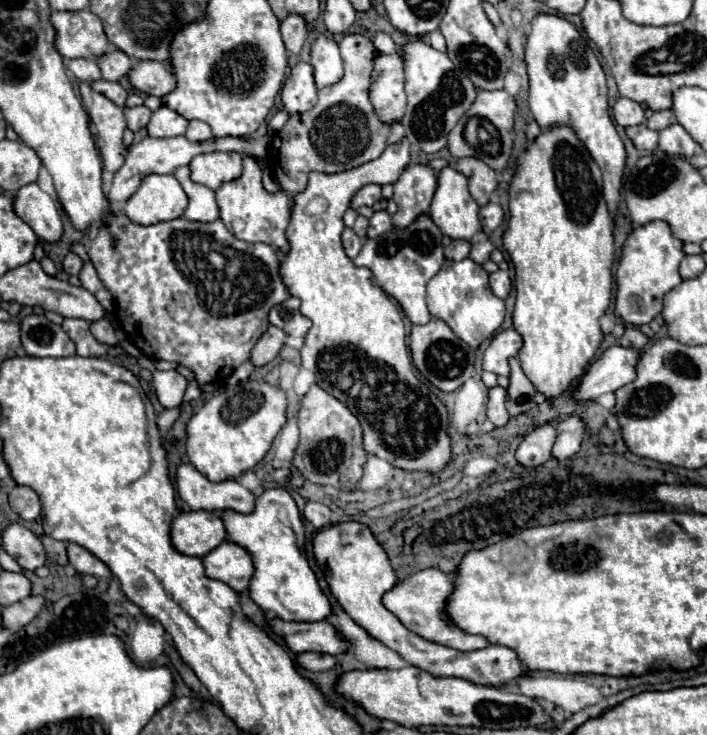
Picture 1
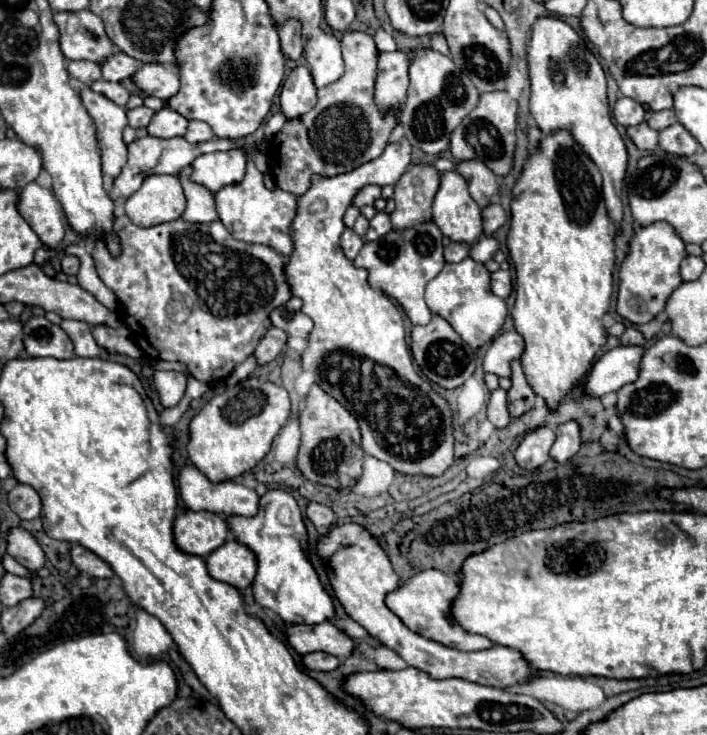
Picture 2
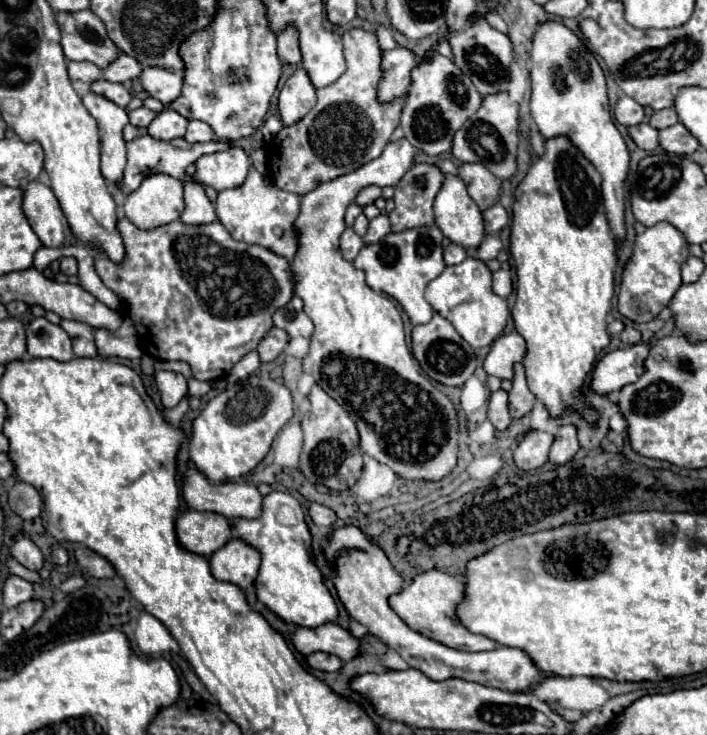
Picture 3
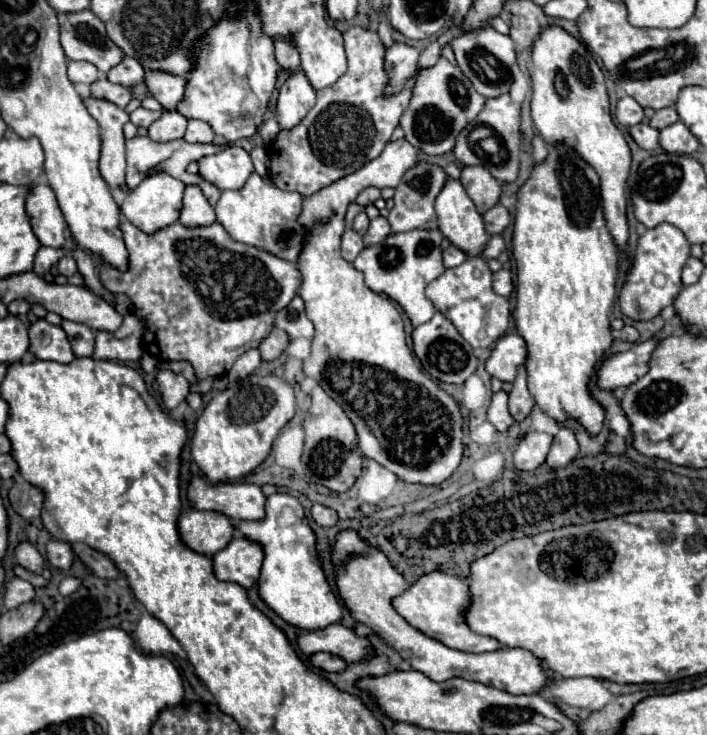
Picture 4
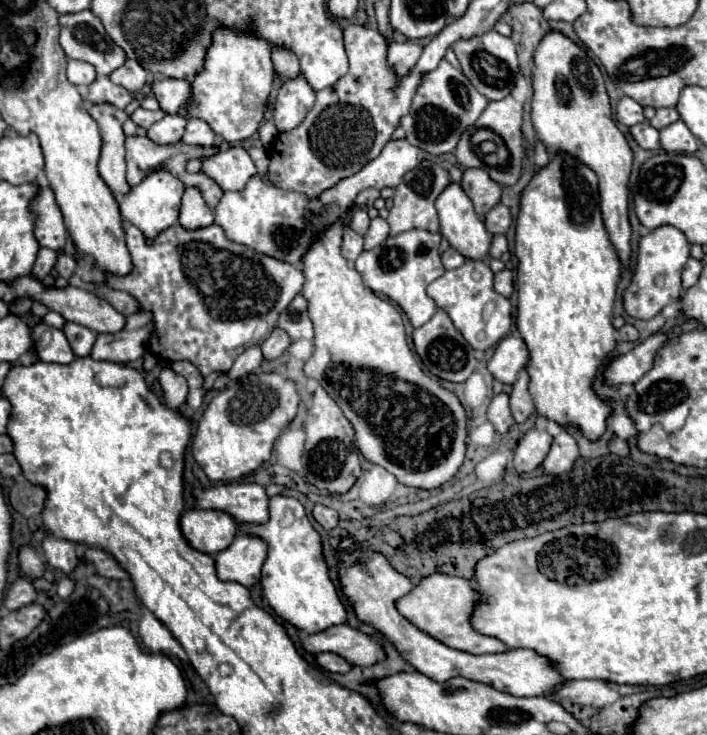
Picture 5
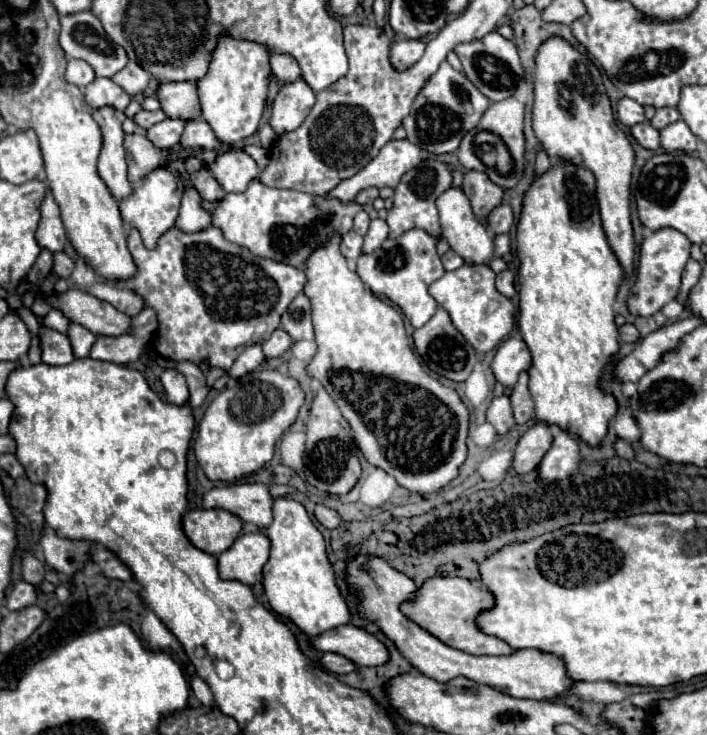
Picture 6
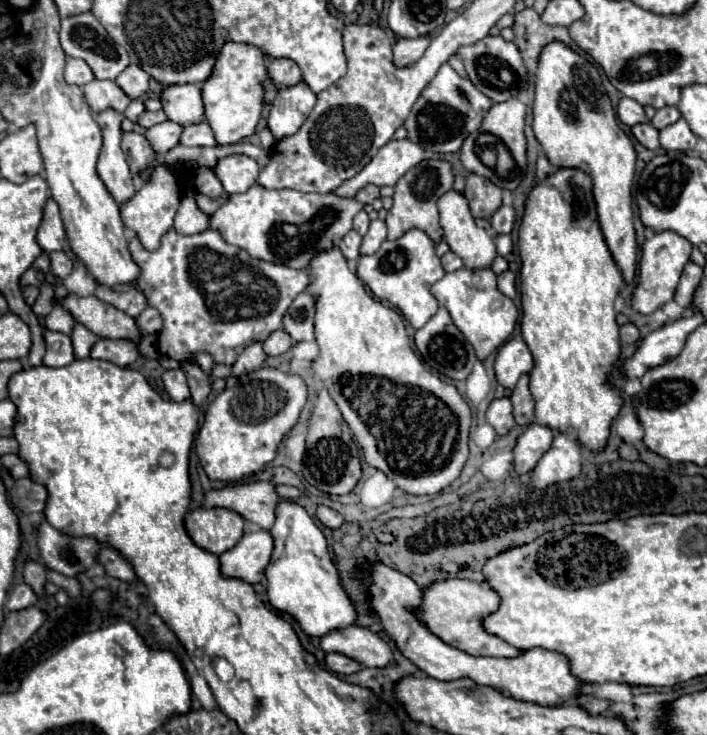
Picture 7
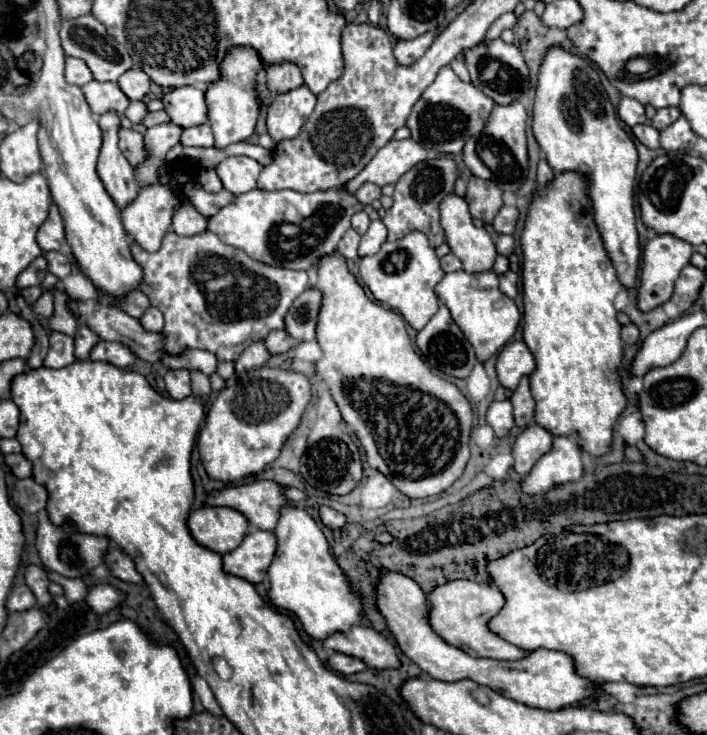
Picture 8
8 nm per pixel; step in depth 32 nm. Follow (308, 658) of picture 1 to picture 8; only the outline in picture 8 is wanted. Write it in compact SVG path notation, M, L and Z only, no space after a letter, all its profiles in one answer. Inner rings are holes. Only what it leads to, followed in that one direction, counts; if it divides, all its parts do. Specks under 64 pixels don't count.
M336 652L336 654L332 654L332 656L328 658L328 666L330 666L332 670L336 670L336 672L344 674L344 676L366 670L366 664L364 664L364 662L360 662L360 660L356 660L356 658L352 658L352 656L346 656L346 654L338 654L338 652Z

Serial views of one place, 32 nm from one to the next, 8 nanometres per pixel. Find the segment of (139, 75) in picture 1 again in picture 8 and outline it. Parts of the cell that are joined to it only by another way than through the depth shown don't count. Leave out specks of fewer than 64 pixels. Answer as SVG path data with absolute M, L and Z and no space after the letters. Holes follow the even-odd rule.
M194 86L172 88L162 96L162 102L170 120L182 128L206 122L206 102L204 92L200 88Z

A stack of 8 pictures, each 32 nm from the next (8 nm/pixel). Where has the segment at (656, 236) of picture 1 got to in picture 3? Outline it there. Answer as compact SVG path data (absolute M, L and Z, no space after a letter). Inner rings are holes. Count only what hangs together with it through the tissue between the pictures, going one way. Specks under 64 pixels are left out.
M668 222L654 224L640 232L634 242L632 256L622 270L622 284L618 294L618 312L632 322L650 322L662 308L668 306L674 292L680 288L680 264L688 258L688 242Z

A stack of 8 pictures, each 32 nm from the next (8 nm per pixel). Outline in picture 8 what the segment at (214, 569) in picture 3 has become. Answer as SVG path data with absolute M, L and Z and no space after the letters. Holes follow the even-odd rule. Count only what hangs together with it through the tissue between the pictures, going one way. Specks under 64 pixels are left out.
M256 530L244 536L238 548L222 556L224 572L258 584L266 578L266 570L276 552L276 536L266 530Z

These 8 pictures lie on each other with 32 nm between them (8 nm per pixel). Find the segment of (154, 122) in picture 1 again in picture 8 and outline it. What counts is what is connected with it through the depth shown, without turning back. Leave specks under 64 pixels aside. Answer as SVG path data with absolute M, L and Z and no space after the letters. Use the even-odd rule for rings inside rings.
M168 122L168 124L158 124L158 126L152 126L146 130L144 134L144 140L146 140L146 148L152 156L156 158L164 158L166 152L176 146L176 142L180 142L180 134L182 134L182 128Z

